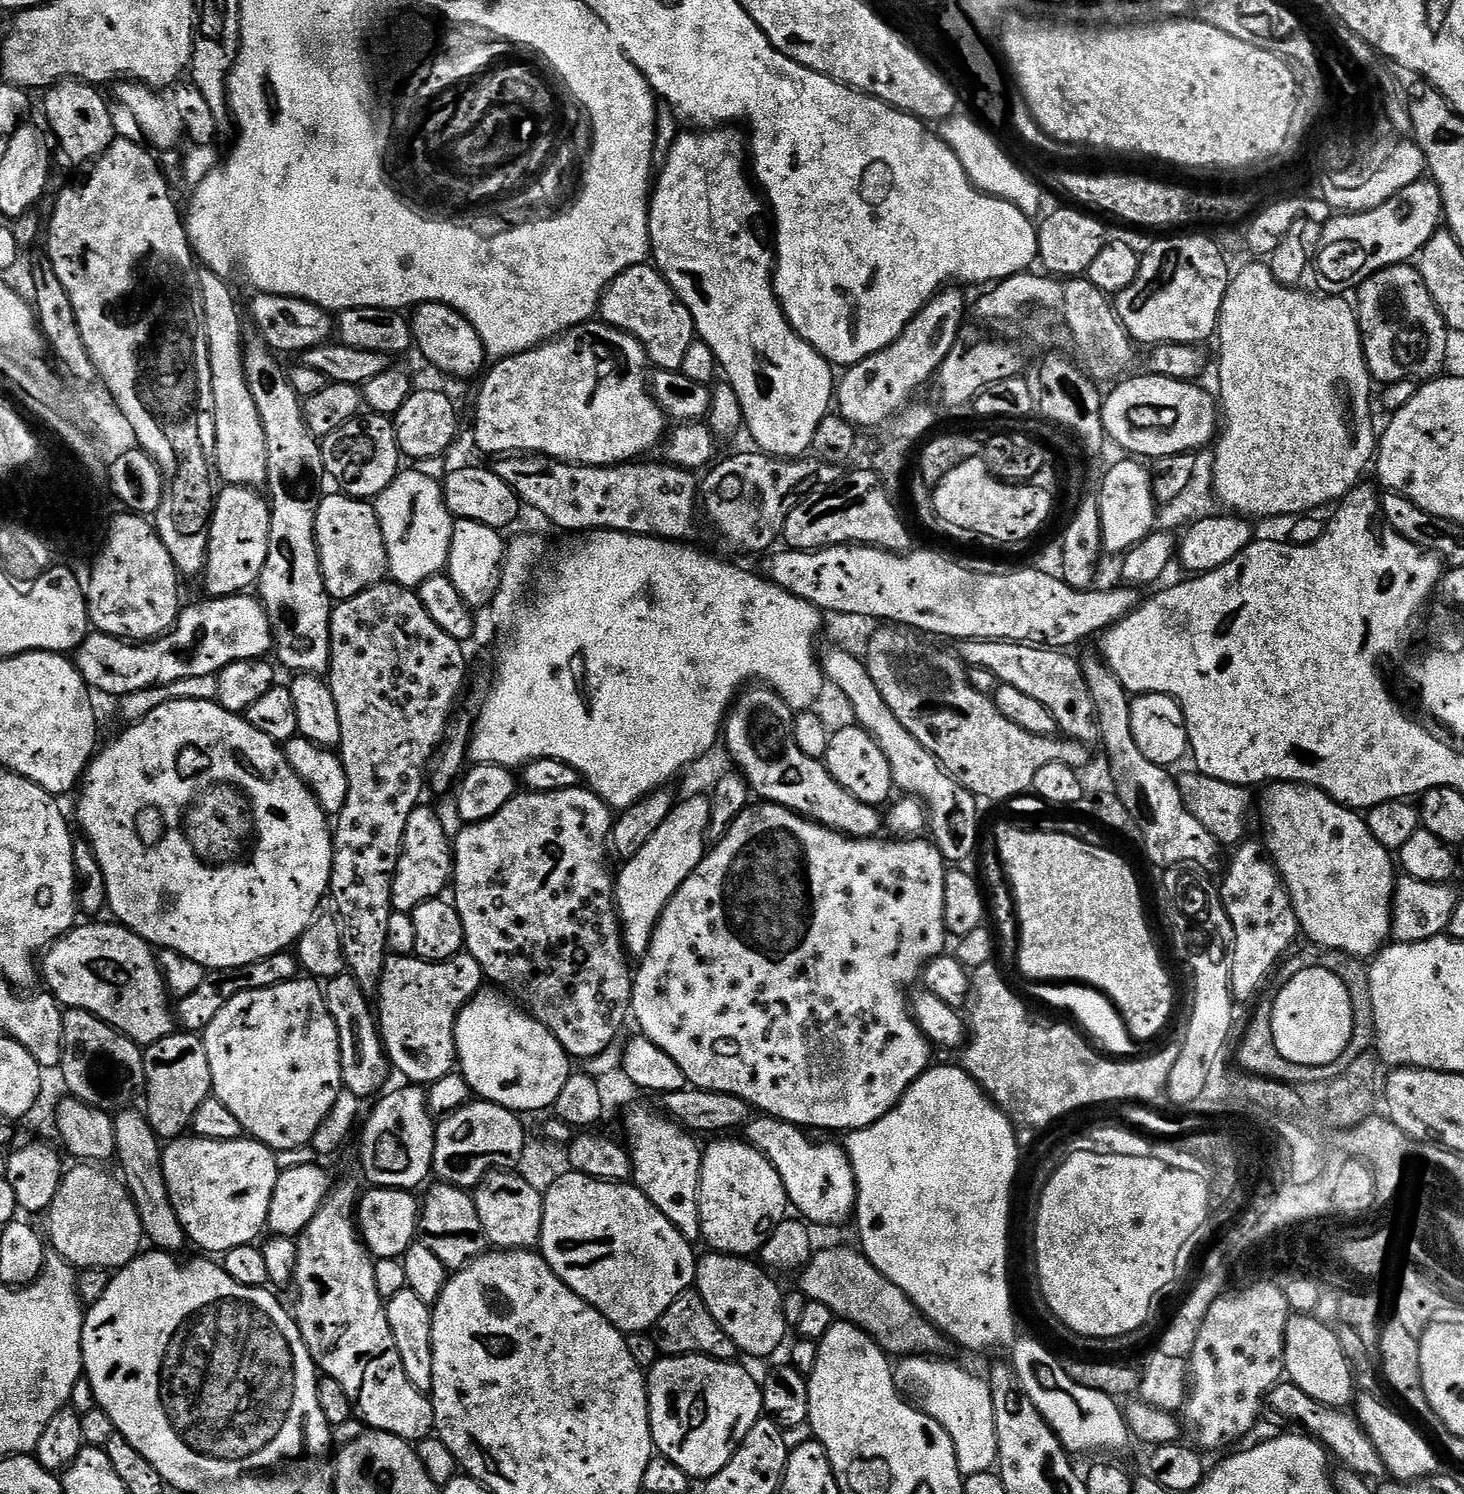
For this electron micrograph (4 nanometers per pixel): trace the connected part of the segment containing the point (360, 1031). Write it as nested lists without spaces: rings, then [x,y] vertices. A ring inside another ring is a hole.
[[[351,974],[329,979],[323,993],[326,1006],[330,1010],[330,1018],[334,1018],[334,1026],[338,1026],[344,1088],[361,1098],[372,1095],[375,1097],[383,1093],[386,1088],[384,1083],[388,1080],[388,1072],[390,1073],[390,1061],[387,1052],[384,1051],[384,1041],[380,1038],[373,1005],[372,1008],[368,1005],[369,997],[360,989]]]

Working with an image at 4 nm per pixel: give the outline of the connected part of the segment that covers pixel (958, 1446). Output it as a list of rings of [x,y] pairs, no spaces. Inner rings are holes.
[[[906,1356],[895,1365],[894,1375],[897,1385],[909,1384],[920,1395],[919,1407],[946,1434],[950,1434],[950,1442],[954,1442],[954,1454],[958,1458],[958,1470],[963,1477],[991,1472],[998,1464],[998,1430],[994,1430],[994,1398],[990,1394],[987,1379],[975,1376],[956,1364],[951,1364],[948,1358],[933,1358],[930,1356]]]

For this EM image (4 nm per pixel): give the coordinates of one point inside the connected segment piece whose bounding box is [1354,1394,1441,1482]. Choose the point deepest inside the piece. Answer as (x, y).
(1406, 1455)

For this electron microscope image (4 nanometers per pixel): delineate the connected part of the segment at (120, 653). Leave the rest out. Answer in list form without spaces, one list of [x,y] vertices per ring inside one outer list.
[[[255,595],[218,596],[205,599],[205,601],[205,604],[192,604],[189,608],[187,605],[176,619],[174,627],[163,636],[157,636],[155,640],[133,642],[122,640],[118,636],[107,636],[104,632],[97,631],[85,636],[84,641],[74,653],[74,663],[82,674],[82,678],[88,683],[89,689],[119,698],[126,694],[134,694],[138,690],[166,686],[182,678],[216,676],[235,660],[259,660],[273,651],[270,622],[266,618],[264,605]]]

